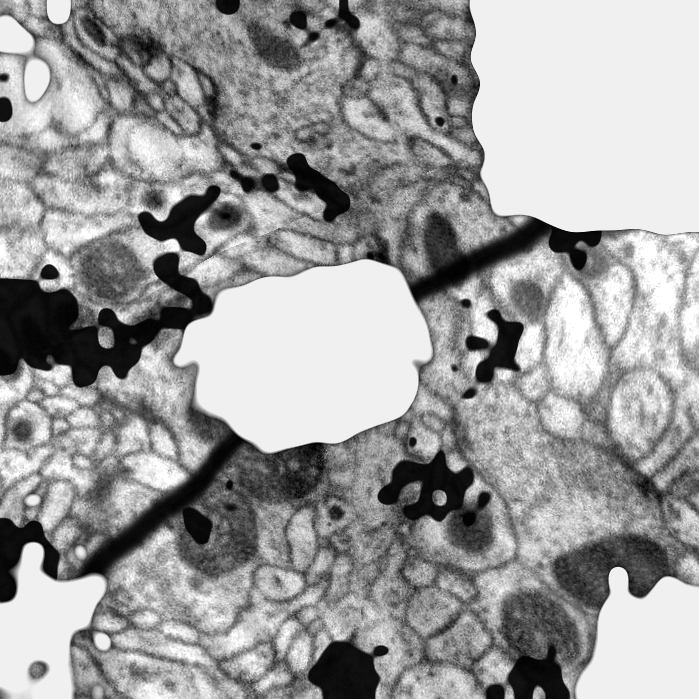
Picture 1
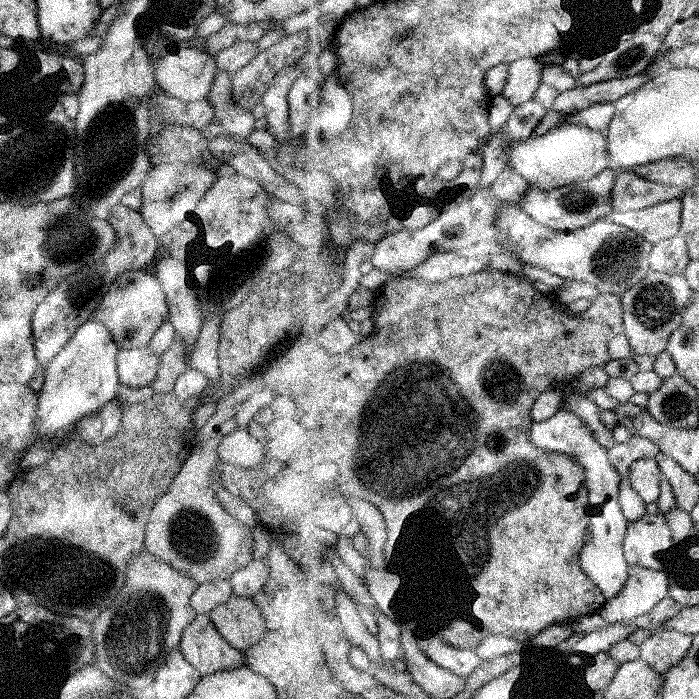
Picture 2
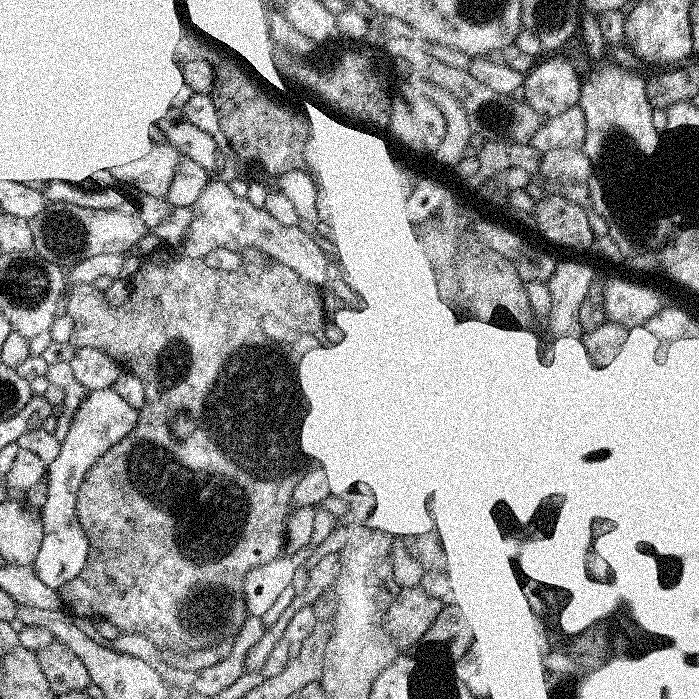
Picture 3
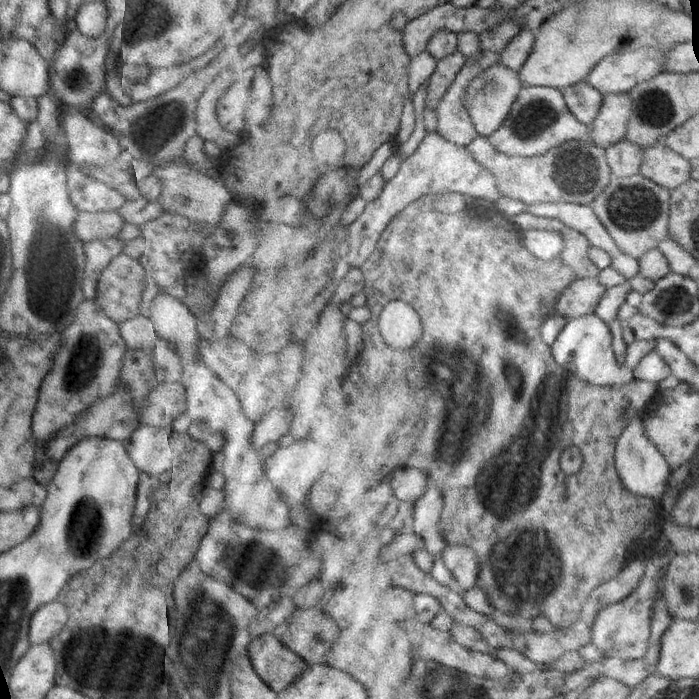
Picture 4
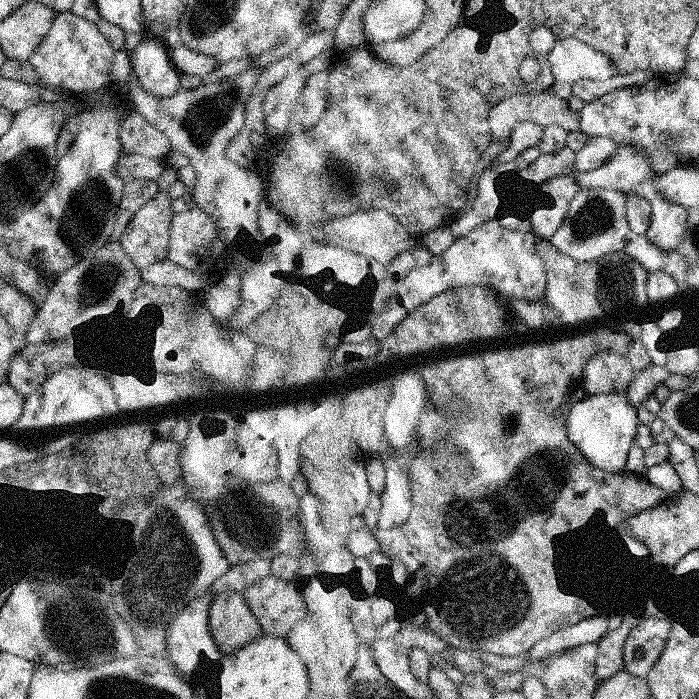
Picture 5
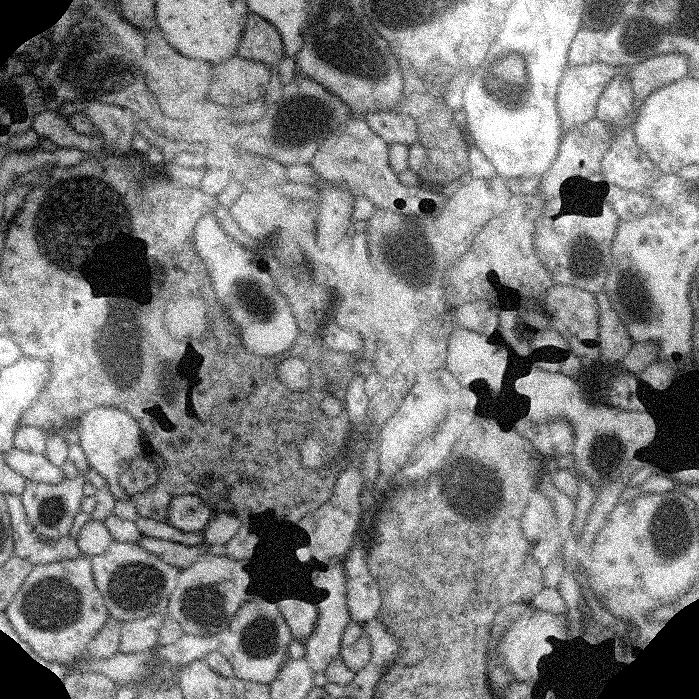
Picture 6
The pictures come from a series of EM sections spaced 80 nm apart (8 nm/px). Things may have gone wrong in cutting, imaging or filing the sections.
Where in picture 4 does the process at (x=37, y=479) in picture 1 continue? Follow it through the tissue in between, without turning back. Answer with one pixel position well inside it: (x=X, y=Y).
(x=684, y=370)

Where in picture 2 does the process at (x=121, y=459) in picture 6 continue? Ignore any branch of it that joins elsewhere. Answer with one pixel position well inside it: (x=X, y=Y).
(x=603, y=558)

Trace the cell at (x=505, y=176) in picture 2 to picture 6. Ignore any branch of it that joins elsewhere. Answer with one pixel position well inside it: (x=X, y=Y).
(x=322, y=645)

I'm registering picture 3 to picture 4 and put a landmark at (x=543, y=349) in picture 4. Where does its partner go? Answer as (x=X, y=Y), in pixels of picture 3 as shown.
(x=140, y=409)

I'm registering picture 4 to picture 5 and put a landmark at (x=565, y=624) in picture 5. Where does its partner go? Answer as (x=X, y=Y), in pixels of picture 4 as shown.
(x=612, y=577)

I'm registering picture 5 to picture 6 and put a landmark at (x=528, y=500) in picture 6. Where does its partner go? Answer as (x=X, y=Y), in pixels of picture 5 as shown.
(x=300, y=130)

